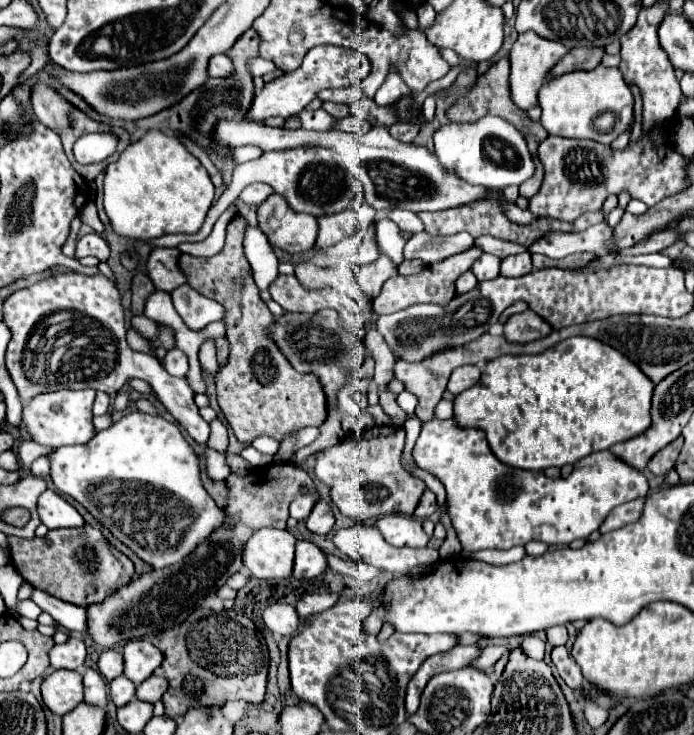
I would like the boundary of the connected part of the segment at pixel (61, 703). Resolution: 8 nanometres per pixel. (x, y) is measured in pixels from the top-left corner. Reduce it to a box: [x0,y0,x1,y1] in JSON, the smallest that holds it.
[41,671,83,717]

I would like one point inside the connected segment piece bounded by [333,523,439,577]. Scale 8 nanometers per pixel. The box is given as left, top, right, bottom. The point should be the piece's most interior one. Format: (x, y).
(362, 542)

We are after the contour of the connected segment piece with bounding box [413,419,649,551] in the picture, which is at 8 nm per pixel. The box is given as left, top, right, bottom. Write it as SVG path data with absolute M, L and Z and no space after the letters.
M453 419L423 423L421 435L413 449L413 459L421 469L433 473L447 491L447 511L451 525L465 551L481 549L511 549L529 541L543 541L547 545L569 545L575 539L585 539L605 521L611 509L621 503L645 497L649 491L647 479L641 471L631 469L625 461L613 457L611 451L591 453L579 459L569 477L551 479L543 471L523 471L501 463L487 445L485 433L479 429L461 429Z

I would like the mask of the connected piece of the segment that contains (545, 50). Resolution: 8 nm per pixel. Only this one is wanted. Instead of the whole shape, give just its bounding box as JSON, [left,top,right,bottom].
[509,33,567,109]

